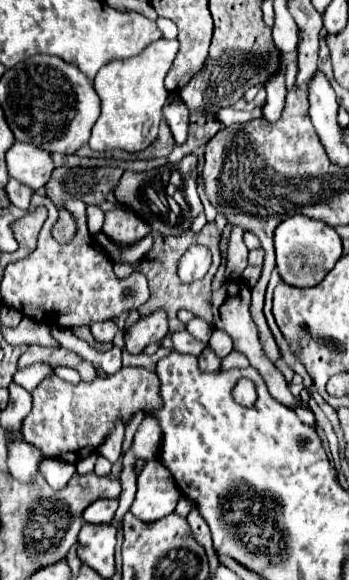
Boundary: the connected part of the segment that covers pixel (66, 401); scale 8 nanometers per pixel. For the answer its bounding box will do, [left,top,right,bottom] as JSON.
[21,368,163,464]

